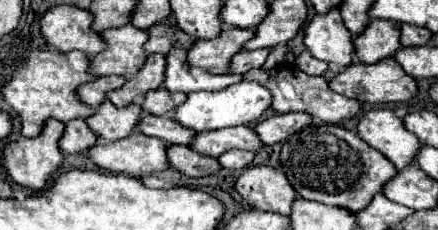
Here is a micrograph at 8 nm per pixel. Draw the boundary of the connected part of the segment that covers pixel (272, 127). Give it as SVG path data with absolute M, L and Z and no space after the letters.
M284 113L284 115L274 115L270 119L260 121L256 125L256 133L264 145L274 145L284 141L292 133L302 131L310 123L312 123L312 117L308 113Z

